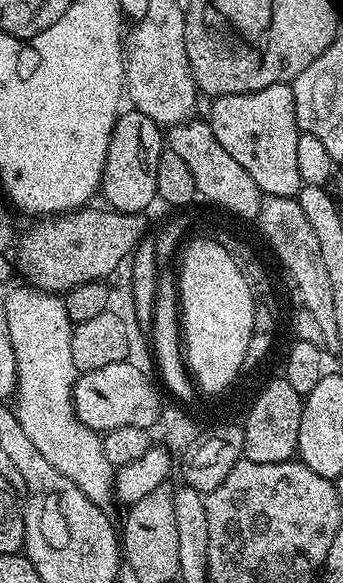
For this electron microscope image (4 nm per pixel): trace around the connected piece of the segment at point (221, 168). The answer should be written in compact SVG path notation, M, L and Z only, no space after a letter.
M194 116L181 122L179 126L171 126L164 142L169 150L183 157L184 164L188 164L188 168L192 168L196 188L201 197L204 196L208 201L222 206L218 208L239 219L261 208L264 201L262 190L256 184L256 180L252 180L252 176L248 176L248 172L244 172L244 168L240 168L240 164L236 164L236 160L232 160L228 152L224 152L224 144L216 140L209 121L202 119L201 122L198 116Z

